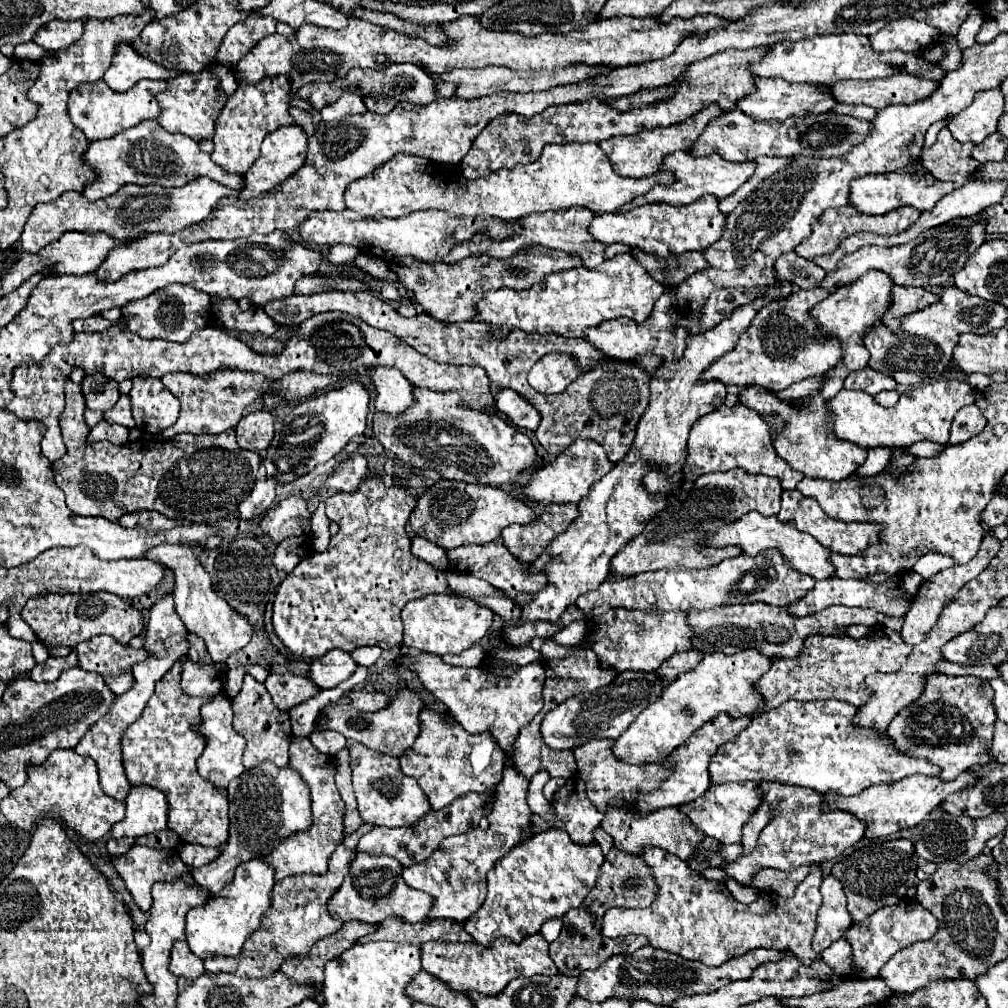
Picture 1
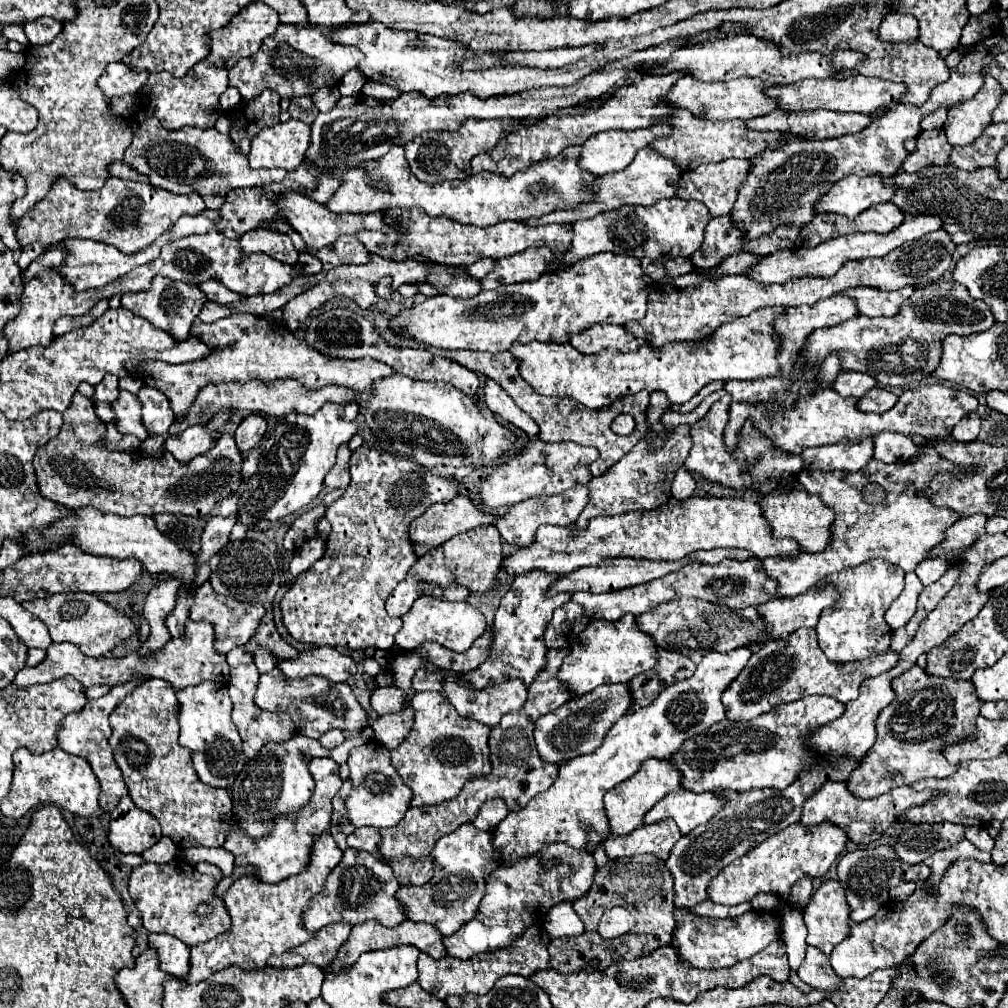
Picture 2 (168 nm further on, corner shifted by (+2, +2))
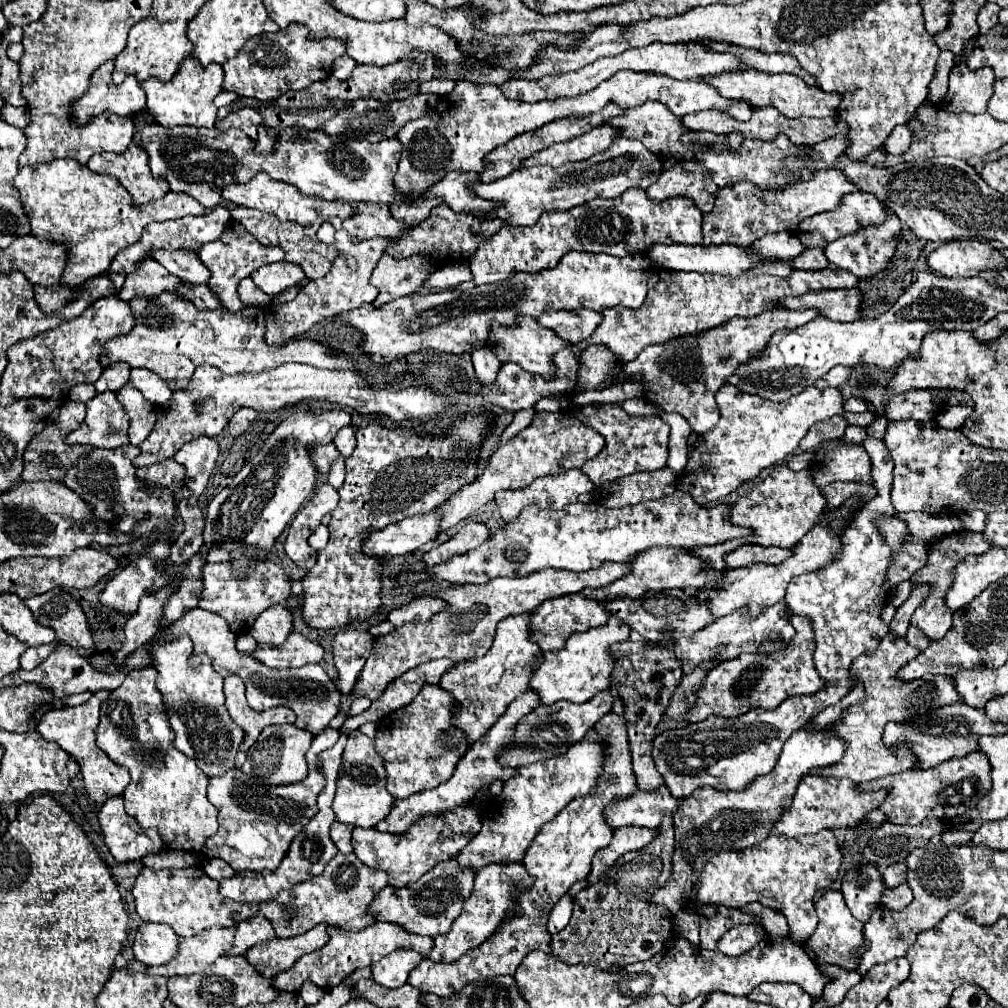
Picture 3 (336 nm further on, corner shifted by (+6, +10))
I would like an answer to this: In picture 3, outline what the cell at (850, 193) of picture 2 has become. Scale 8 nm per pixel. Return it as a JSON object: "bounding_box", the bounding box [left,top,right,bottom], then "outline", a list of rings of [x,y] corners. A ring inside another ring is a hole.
{"bounding_box":[703,170,857,246],"outline":[[[821,170],[815,172],[809,182],[793,182],[785,190],[769,190],[763,192],[751,182],[735,182],[727,188],[719,188],[715,206],[709,214],[703,214],[703,238],[705,246],[709,244],[739,244],[739,246],[751,246],[755,240],[763,238],[765,234],[777,234],[777,232],[795,232],[799,222],[805,218],[835,210],[841,206],[841,200],[845,194],[853,194],[857,190],[857,184],[849,182],[841,170]]]}

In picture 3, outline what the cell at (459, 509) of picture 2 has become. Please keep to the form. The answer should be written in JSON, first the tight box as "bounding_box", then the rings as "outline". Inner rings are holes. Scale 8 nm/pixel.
{"bounding_box":[363,506,441,558],"outline":[[[437,506],[429,514],[409,516],[397,524],[369,534],[369,538],[363,542],[363,552],[381,558],[413,552],[439,536],[439,524],[441,506]]]}

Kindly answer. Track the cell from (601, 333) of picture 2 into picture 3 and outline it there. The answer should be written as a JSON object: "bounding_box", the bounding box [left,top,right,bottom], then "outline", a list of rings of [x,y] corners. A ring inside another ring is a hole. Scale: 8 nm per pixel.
{"bounding_box":[537,310,601,344],"outline":[[[591,310],[549,312],[549,314],[541,314],[537,322],[545,328],[551,328],[563,340],[577,344],[581,340],[587,340],[593,334],[593,330],[601,322],[601,316],[597,316],[597,312],[591,312]]]}

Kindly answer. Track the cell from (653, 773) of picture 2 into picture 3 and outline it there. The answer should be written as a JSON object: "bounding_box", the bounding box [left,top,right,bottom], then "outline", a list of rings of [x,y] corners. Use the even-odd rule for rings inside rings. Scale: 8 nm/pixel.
{"bounding_box":[407,712,637,998],"outline":[[[609,712],[609,714],[605,714],[605,718],[601,718],[597,722],[595,732],[597,734],[605,734],[605,740],[607,740],[607,760],[605,760],[605,768],[603,768],[603,774],[599,778],[599,784],[597,784],[595,792],[591,792],[587,796],[579,796],[573,802],[569,802],[557,814],[555,820],[551,820],[549,824],[545,824],[541,828],[541,832],[533,840],[533,844],[527,848],[525,858],[523,858],[523,864],[525,864],[527,872],[531,876],[535,876],[535,884],[527,892],[521,892],[519,894],[519,898],[517,898],[517,916],[507,918],[489,940],[485,940],[477,948],[465,952],[455,962],[439,964],[439,962],[433,962],[431,958],[423,958],[423,962],[417,968],[413,968],[411,974],[409,974],[409,980],[407,982],[411,986],[419,988],[421,992],[433,992],[433,994],[445,998],[445,996],[451,996],[455,992],[461,992],[469,982],[475,982],[477,978],[493,978],[493,976],[501,976],[501,974],[515,974],[515,968],[521,964],[523,956],[527,952],[531,952],[531,950],[549,952],[549,938],[551,936],[547,932],[547,920],[551,908],[557,904],[557,900],[563,894],[567,894],[567,890],[569,890],[569,886],[573,882],[577,882],[577,880],[581,880],[581,878],[585,878],[589,874],[593,854],[599,848],[605,848],[611,842],[611,838],[613,838],[613,828],[605,822],[605,806],[609,806],[609,802],[613,802],[613,800],[629,798],[629,796],[633,796],[637,792],[637,778],[635,778],[633,766],[631,766],[631,748],[629,748],[629,740],[627,740],[627,734],[625,734],[625,720],[621,716],[617,716],[615,712]]]}

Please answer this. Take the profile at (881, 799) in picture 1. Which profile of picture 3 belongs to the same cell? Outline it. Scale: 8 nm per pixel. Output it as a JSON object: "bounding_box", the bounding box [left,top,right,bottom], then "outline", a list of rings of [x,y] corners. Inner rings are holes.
{"bounding_box":[773,776,885,838],"outline":[[[805,776],[801,784],[797,786],[795,798],[791,808],[781,816],[781,820],[775,824],[773,834],[787,834],[789,838],[801,836],[801,834],[817,834],[821,830],[831,828],[857,828],[865,822],[865,814],[877,810],[885,802],[885,788],[877,792],[861,792],[855,782],[849,782],[847,778],[825,778],[825,776]]]}

